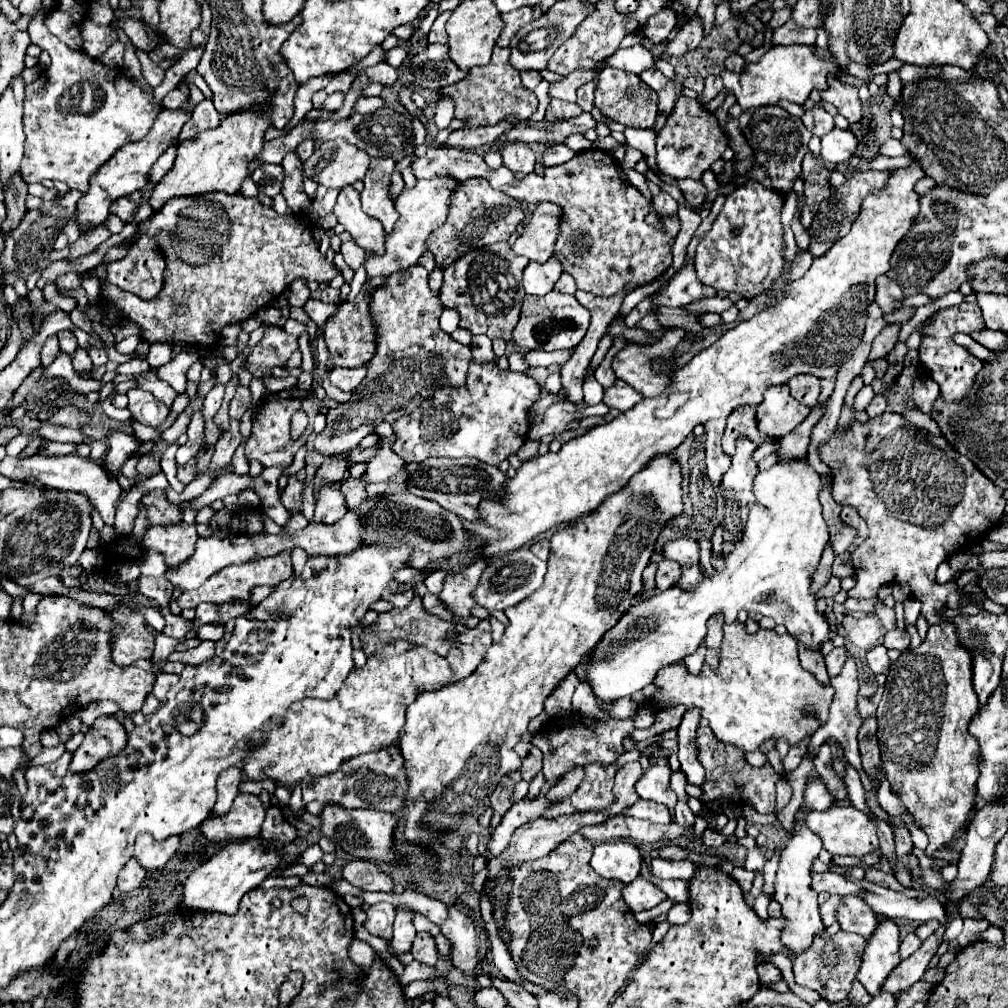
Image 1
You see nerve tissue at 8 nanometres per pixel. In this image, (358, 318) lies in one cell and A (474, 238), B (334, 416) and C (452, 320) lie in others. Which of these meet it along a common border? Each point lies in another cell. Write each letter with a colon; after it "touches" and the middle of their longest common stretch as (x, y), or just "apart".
A: apart
B: touches (374, 330)
C: apart

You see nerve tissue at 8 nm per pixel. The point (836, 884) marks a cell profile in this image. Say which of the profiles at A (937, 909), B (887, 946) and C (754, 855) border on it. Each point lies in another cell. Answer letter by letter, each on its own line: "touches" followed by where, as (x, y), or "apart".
A: touches (859, 886)
B: apart
C: apart

